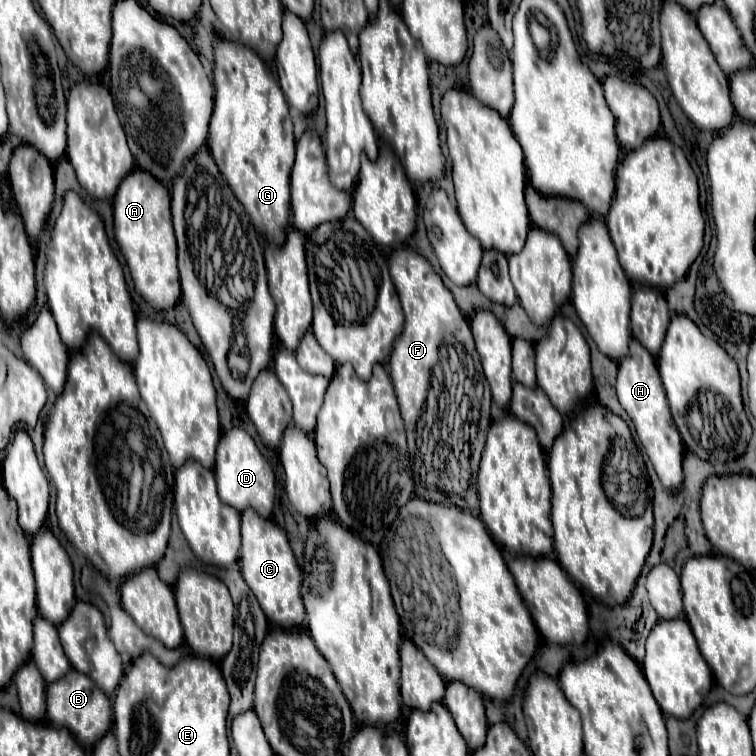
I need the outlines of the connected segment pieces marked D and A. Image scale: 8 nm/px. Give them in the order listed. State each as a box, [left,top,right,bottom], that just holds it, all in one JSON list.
[[214,428,276,518],[114,172,180,312]]

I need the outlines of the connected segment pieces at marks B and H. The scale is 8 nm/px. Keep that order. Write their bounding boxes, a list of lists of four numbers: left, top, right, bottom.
[[46,670,112,746],[616,340,684,492]]

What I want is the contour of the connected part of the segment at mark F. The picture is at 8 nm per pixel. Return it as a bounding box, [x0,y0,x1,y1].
[388,246,474,444]

